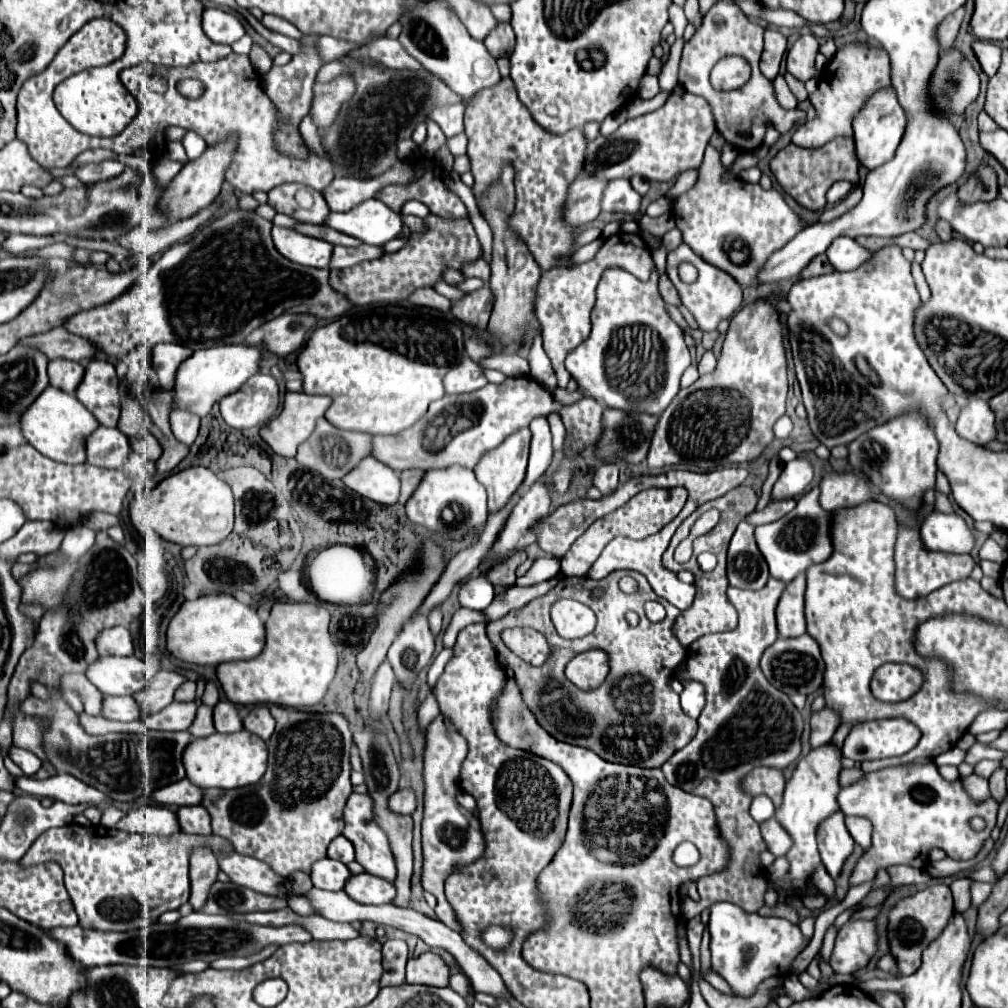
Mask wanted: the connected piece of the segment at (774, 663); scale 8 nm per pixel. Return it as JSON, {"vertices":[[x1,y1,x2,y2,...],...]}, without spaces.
{"vertices":[[801,635,795,639,783,639,779,637,771,647,765,649,761,657,761,671,769,679,773,687,787,695,811,695,823,685,823,673,825,673,825,663,821,659,821,651,817,641,811,635]]}

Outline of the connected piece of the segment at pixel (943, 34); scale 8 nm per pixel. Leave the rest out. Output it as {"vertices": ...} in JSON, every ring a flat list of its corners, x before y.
{"vertices":[[965,7,957,9,957,13,951,13,943,23,941,23,941,29,937,29,937,35,939,35,939,41,941,41,941,51,949,49,955,39,957,39,957,33,959,33,959,27,963,23,963,17,965,17]]}

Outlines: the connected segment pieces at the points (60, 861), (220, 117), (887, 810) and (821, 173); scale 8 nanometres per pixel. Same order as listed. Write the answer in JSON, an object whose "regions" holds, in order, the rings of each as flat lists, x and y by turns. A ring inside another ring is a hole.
{"regions":[[[69,823,41,833,19,859,19,865,61,865,65,873,65,887,71,895,81,927,133,931,155,923,165,911,179,909,189,901,189,853,193,845,201,843,207,843,207,837,185,835,161,839,105,829,103,825,83,827]],[[231,53,229,57,215,63,195,63,189,67,147,67,141,71,133,71,133,83,127,83,131,95,135,95,139,103,139,115,127,125,127,129,111,139,111,149,117,155,133,153,141,147,149,147,155,133,165,131,169,125,193,129,199,133,207,145,221,141,223,135,235,131,239,133,237,157,233,161,233,169,229,169,229,177,225,177,237,191,253,193,253,191,271,191,283,183,303,183,323,193,333,181,333,167,329,161,313,155,313,161,289,161,281,157,273,149,273,125,277,125,277,113,269,97,265,97,261,89,261,79,253,69,249,57],[181,79,197,79,203,83,205,91,197,99,183,97,177,91,177,83]],[[909,763,899,767,865,773,849,787,841,787,837,803,845,815,865,817,873,825,873,845,857,863,851,875,851,885,863,883,863,877,875,877,877,869,889,865,913,865,925,869,929,865,929,849,939,847,951,859,971,859,991,835,997,819,997,801,987,799,975,805,965,793,961,781,949,783,941,777,935,763],[973,817,985,819,985,829,975,831,969,821]],[[835,137,823,147,817,149,805,149,805,147,795,147,787,145,781,149,775,159,771,161,771,171,777,177,779,185,803,207,807,209,823,209,825,207,825,193,835,181,849,179,853,185,857,183,857,155,855,155,855,143,853,137]]]}

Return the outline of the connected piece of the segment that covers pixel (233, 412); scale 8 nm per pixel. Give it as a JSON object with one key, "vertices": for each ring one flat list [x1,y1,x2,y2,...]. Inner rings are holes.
{"vertices":[[271,375,251,377,237,393,219,401,223,421,233,429,265,425,279,407,279,387]]}

